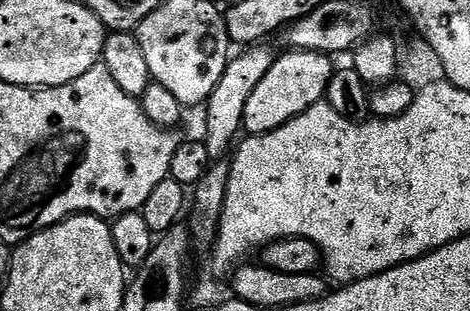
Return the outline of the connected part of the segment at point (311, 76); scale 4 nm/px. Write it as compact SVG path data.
M286 51L286 56L278 55L272 66L263 74L263 82L251 90L251 98L243 106L242 129L257 138L268 137L271 130L279 130L291 118L305 115L311 106L322 103L329 91L329 79L333 77L335 65L323 52Z

